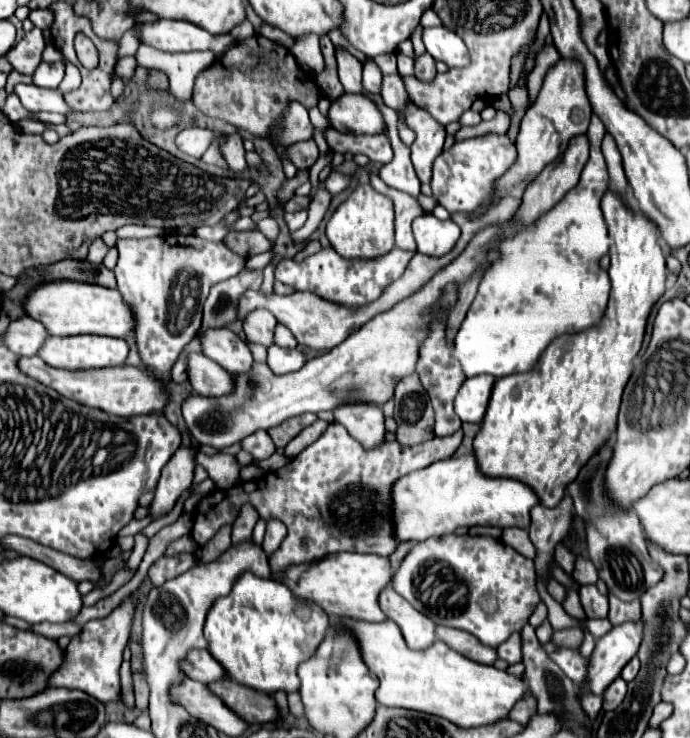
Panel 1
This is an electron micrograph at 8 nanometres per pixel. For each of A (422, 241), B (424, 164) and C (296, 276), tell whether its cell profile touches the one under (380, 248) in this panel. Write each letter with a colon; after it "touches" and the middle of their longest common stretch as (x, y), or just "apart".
A: apart
B: apart
C: touches (360, 258)

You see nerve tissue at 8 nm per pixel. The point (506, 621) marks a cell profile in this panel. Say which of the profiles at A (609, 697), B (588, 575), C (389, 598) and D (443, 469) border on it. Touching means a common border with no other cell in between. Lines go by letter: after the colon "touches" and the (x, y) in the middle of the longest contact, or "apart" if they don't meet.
A: apart
B: apart
C: touches (412, 605)
D: touches (434, 536)

